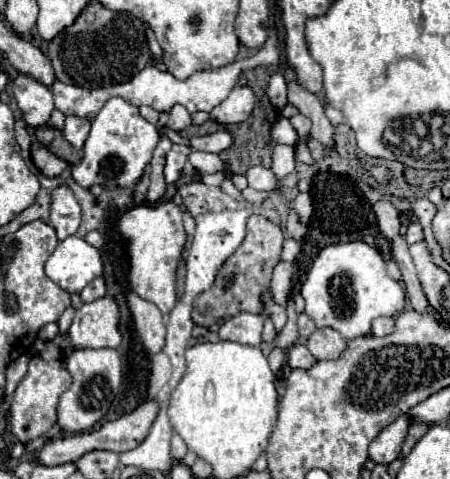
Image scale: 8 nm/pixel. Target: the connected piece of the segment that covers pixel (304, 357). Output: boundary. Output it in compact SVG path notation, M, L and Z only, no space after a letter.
M292 345L288 351L288 365L290 367L300 367L300 369L310 369L316 363L316 359L312 357L312 353L308 351L306 345Z

